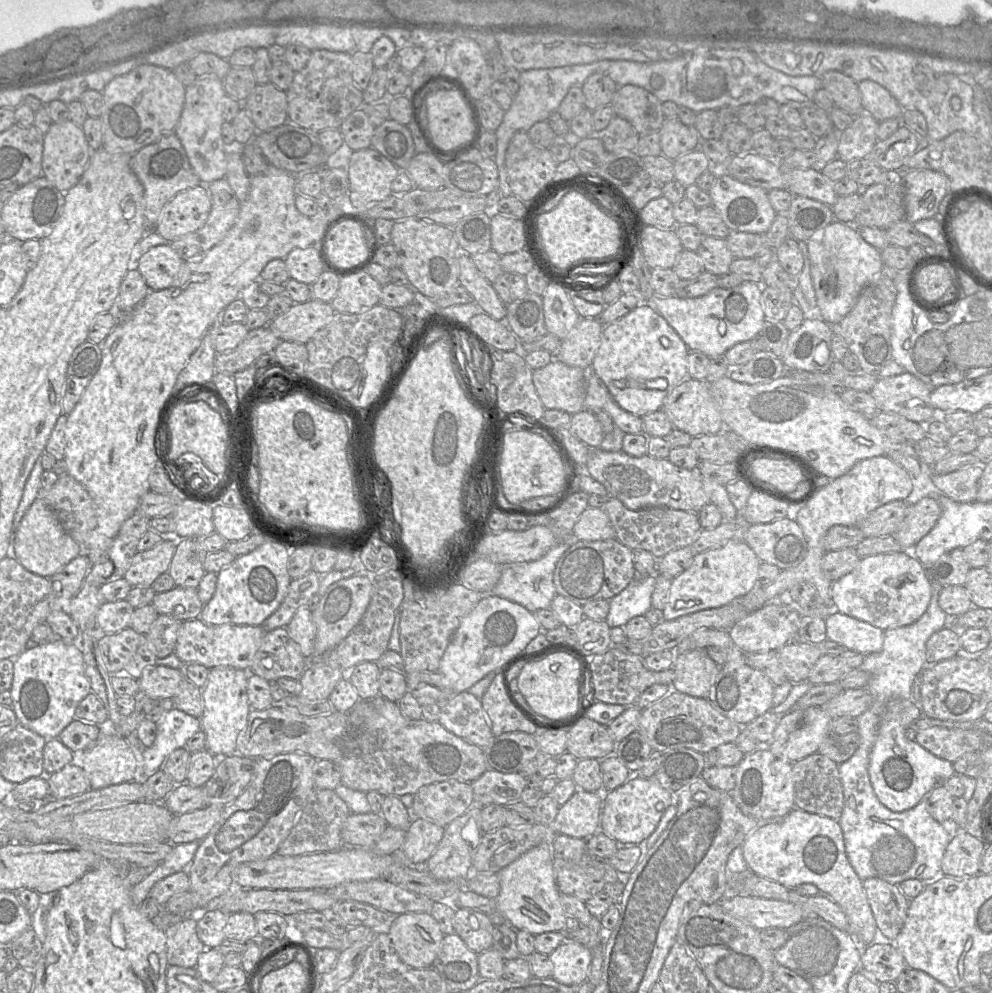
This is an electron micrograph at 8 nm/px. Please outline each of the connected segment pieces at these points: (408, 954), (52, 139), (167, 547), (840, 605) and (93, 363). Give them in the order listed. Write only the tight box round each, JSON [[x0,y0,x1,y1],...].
[[388,912,444,969],[42,120,92,193],[123,537,176,587],[831,550,931,631],[62,341,101,415]]

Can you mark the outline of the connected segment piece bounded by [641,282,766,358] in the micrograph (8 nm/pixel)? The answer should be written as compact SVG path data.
M743 282L735 288L716 287L715 289L711 290L707 294L700 297L695 297L695 298L660 297L654 294L653 297L651 297L648 300L644 300L641 303L647 303L649 306L654 308L662 317L664 317L665 320L669 323L669 325L682 338L682 340L685 342L685 344L687 345L690 351L700 351L710 358L716 358L716 357L723 356L727 350L729 350L732 346L734 346L737 343L744 342L744 341L751 341L761 332L761 329L766 320L766 317L763 311L762 287L763 286L760 283Z

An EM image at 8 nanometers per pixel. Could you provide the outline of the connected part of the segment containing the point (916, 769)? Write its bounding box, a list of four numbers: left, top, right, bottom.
[868,700,955,812]

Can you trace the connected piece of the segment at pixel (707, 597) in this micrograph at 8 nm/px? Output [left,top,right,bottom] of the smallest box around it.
[663,540,761,620]

